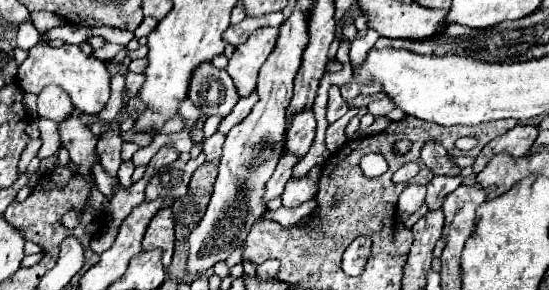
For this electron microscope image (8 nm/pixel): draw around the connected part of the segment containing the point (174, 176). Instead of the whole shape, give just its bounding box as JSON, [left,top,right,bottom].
[146,152,204,200]

